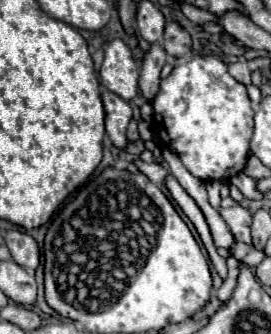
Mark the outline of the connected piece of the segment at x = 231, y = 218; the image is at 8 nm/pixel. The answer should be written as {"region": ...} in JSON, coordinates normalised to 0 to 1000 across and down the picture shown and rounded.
{"region":[[[867,611],[867,617],[852,617],[852,623],[808,623],[808,641],[815,641],[823,659],[838,665],[838,677],[852,683],[867,719],[889,719],[889,725],[926,731],[926,707],[919,707],[926,641],[919,641],[919,629],[904,629],[897,617]]]}

